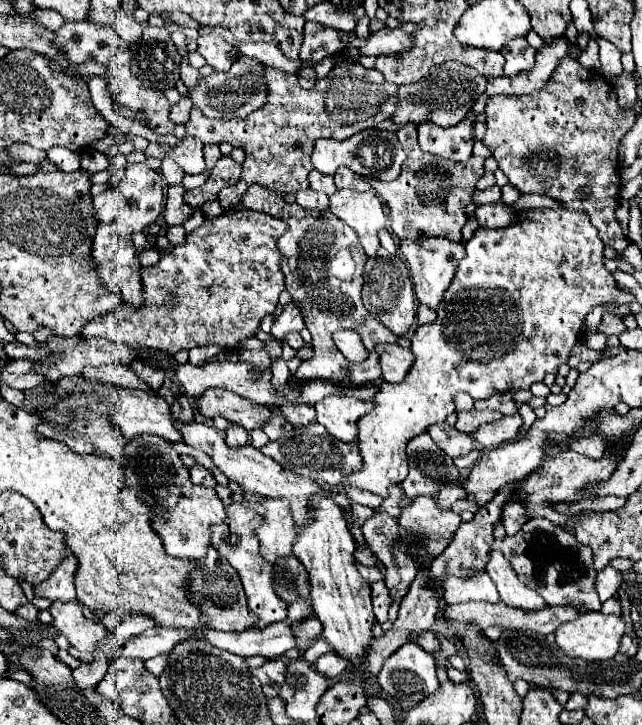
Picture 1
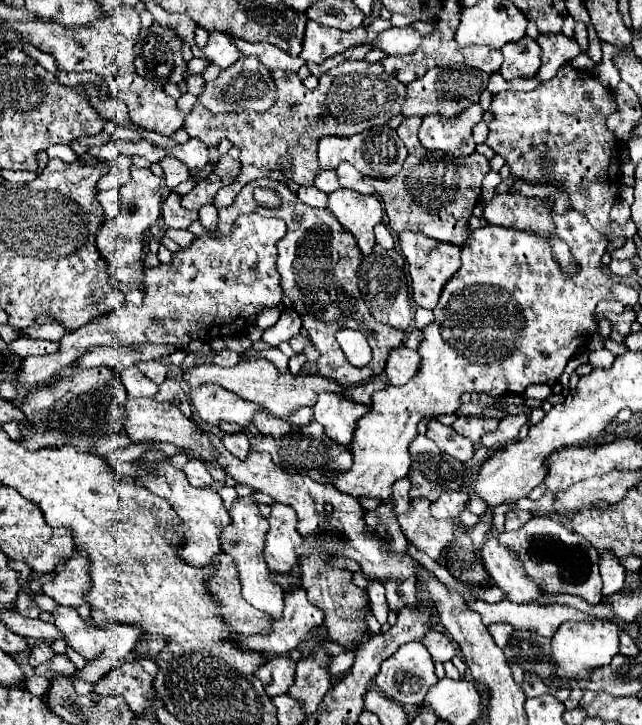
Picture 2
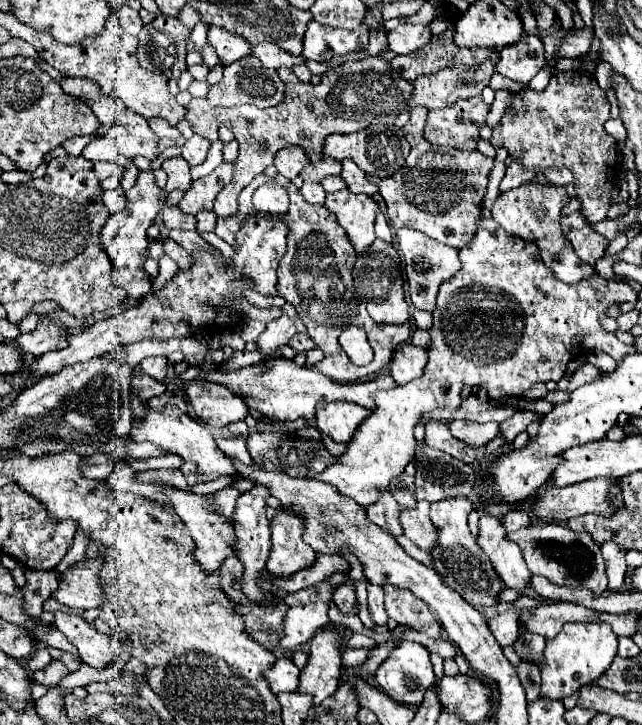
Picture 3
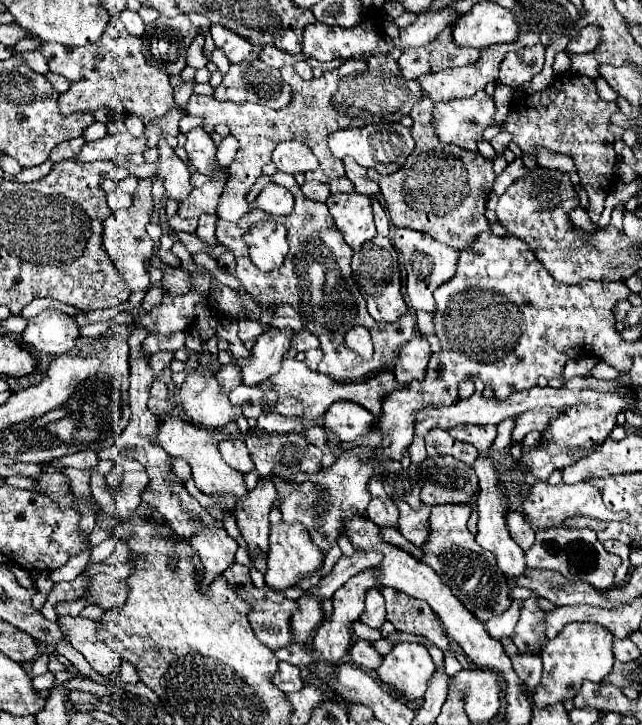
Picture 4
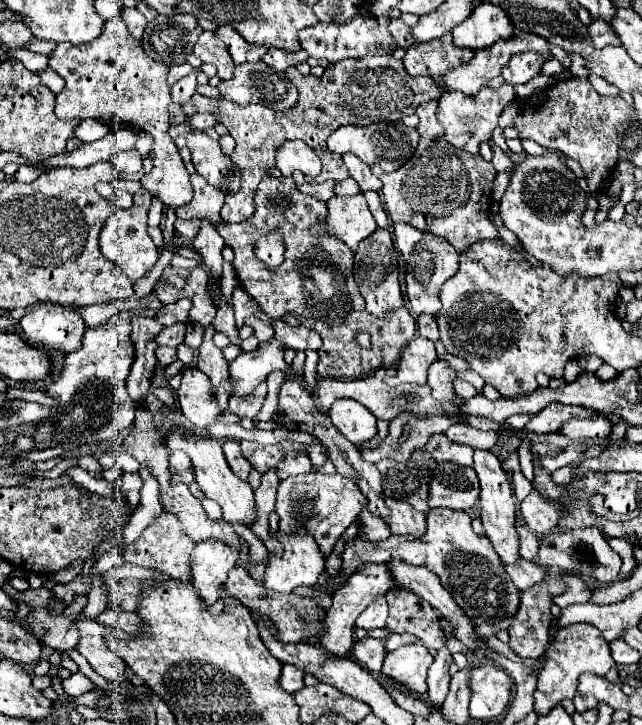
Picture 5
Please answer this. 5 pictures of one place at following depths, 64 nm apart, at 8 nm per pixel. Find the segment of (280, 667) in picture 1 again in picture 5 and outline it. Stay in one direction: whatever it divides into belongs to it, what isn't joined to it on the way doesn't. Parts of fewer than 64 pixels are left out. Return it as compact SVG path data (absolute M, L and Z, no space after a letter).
M284 664L284 666L282 666L282 674L280 674L278 684L280 684L286 692L294 694L294 692L298 692L300 688L304 688L304 680L302 680L302 676L304 676L302 670L298 670L296 666L288 666L288 664Z

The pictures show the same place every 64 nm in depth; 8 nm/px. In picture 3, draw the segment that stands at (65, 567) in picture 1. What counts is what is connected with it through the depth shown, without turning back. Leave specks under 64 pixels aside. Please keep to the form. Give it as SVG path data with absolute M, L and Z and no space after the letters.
M80 560L60 574L58 588L52 592L52 598L68 608L98 608L100 598L100 572L102 560Z

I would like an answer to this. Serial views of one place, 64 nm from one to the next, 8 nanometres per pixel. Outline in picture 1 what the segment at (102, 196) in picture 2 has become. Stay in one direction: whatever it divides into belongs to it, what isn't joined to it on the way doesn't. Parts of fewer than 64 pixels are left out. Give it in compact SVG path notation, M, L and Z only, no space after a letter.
M110 190L106 194L102 192L100 196L96 196L94 210L96 210L98 222L112 222L116 218L116 212L120 212L120 204L122 204L122 198L118 190Z

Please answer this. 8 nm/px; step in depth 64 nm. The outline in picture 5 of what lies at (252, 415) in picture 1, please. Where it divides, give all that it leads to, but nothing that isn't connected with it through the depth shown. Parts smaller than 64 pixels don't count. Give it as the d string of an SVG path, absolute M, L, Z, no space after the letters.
M186 368L182 372L182 386L178 390L180 408L198 432L222 416L212 388L210 378L198 368Z

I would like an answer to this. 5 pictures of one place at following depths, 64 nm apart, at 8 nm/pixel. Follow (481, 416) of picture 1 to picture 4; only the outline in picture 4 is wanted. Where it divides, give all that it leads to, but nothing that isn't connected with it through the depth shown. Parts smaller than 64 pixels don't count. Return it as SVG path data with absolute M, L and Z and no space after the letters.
M458 424L448 430L452 438L476 446L480 452L488 450L496 438L496 426L486 424L486 426L476 426L476 424Z

